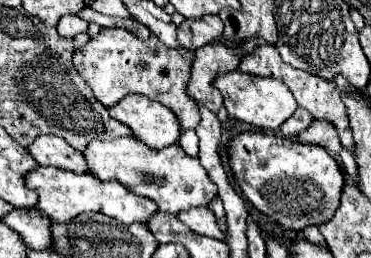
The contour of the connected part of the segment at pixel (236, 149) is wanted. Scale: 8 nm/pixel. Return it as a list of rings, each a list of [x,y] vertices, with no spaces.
[[[267,133],[237,135],[229,147],[229,166],[243,195],[261,213],[291,231],[331,221],[345,185],[339,163],[325,149],[297,141],[287,143],[287,139]]]

